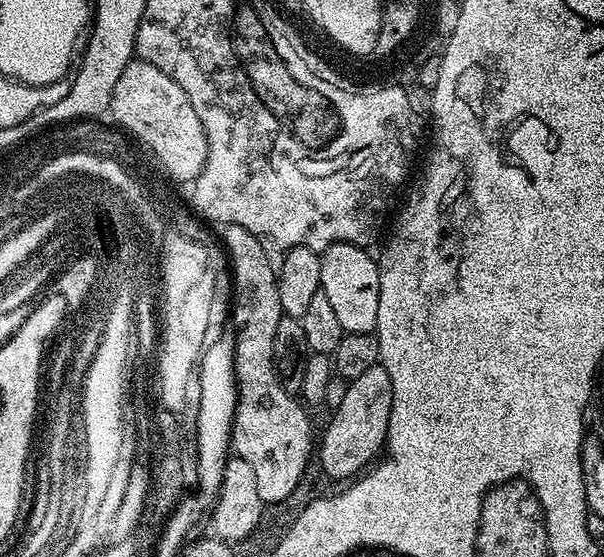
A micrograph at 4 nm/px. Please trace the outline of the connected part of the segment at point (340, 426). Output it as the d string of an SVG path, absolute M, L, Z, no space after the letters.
M380 364L367 368L363 376L352 379L346 388L343 404L332 411L333 419L330 420L325 435L322 438L320 435L319 438L319 454L321 450L324 473L334 480L340 480L349 477L352 479L358 472L364 471L382 453L392 407L391 376Z

